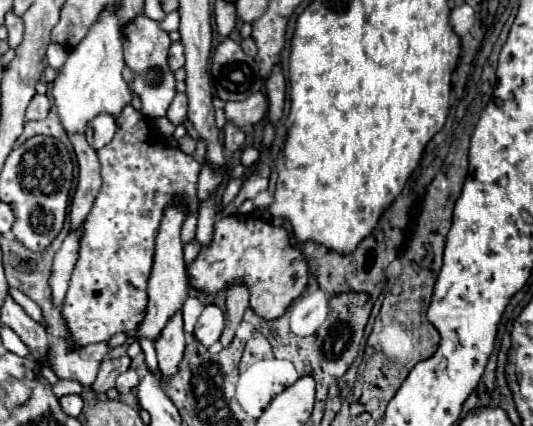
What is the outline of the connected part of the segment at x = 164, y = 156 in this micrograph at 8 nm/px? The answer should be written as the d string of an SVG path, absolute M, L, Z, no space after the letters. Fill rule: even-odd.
M127 106L119 116L115 116L115 122L117 122L115 138L109 142L109 146L97 152L101 162L103 186L95 198L93 210L85 220L85 234L81 238L79 260L75 264L71 284L63 302L63 318L77 346L109 342L113 334L133 332L141 324L147 308L147 280L153 264L155 234L163 218L163 208L175 194L185 194L187 212L197 210L195 190L201 164L193 156L183 154L179 148L155 148L153 144L161 140L159 134L155 134L147 118L141 112L133 110L131 106Z

